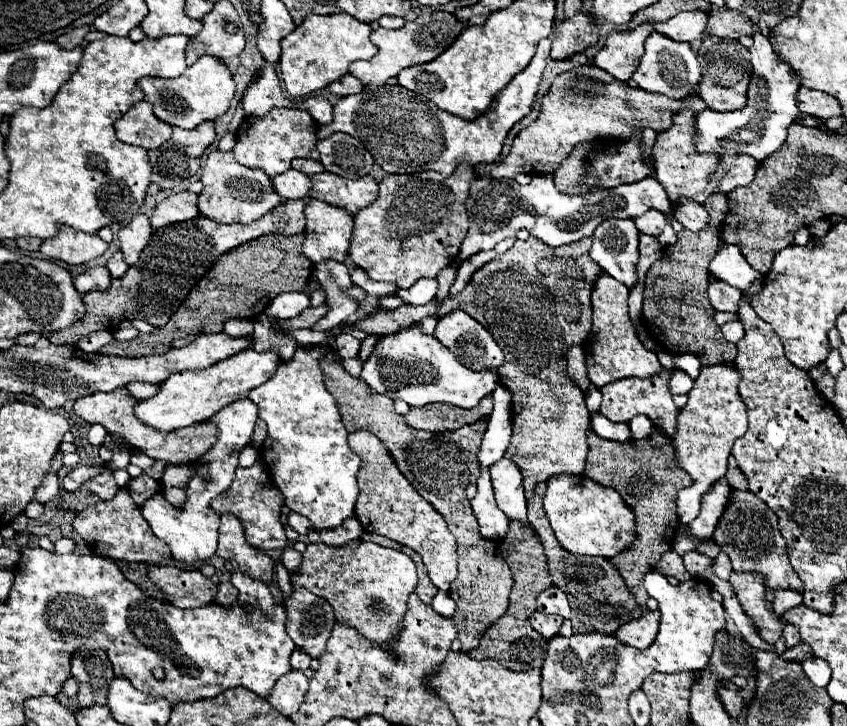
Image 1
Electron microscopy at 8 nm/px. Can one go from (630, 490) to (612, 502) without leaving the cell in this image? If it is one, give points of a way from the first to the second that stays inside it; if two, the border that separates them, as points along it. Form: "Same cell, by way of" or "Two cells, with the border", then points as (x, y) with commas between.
Two cells, with the border (584, 475), (604, 487), (615, 489), (622, 496), (624, 503), (627, 503), (628, 507), (633, 509), (636, 528), (635, 535)

